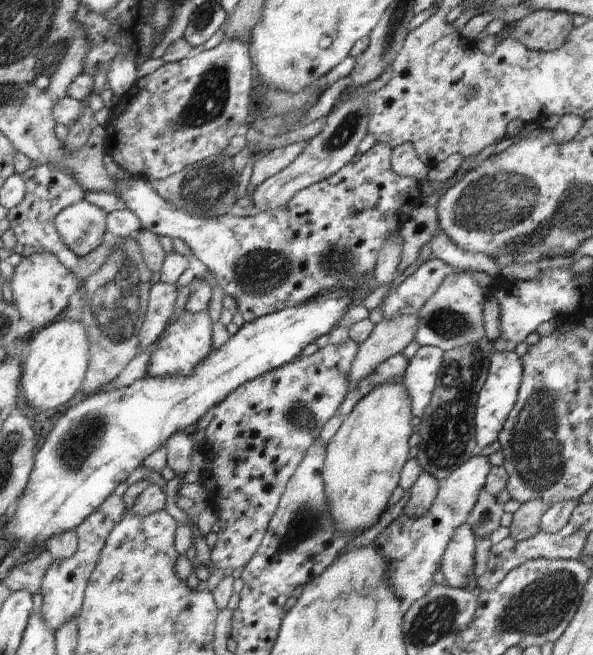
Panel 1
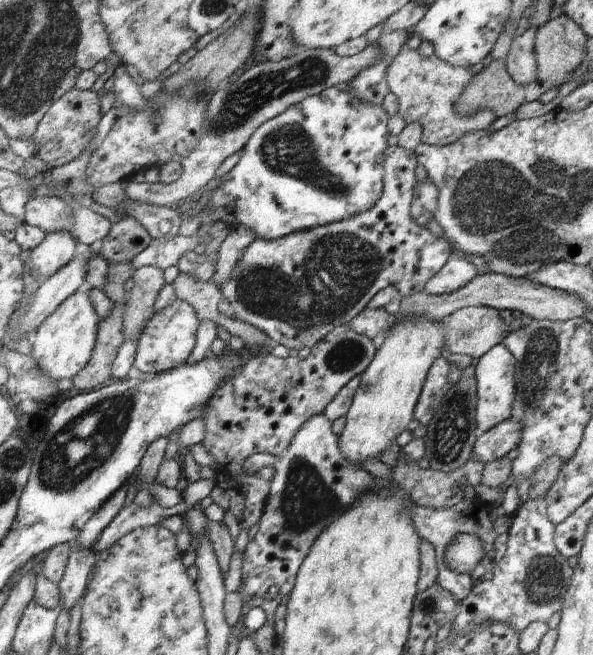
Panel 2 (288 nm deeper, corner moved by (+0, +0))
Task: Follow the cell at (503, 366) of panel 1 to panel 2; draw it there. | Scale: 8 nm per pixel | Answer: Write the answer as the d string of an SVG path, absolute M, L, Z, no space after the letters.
M499 344L495 348L491 348L477 364L477 378L479 378L479 408L477 408L477 418L479 418L479 426L481 426L481 434L485 434L487 430L491 430L493 426L505 422L507 418L511 418L511 406L515 400L515 358L511 356L511 352Z

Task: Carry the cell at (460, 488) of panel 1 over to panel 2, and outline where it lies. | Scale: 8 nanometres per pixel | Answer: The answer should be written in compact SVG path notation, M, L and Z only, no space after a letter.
M507 418L505 422L493 426L491 430L479 436L479 442L475 446L475 458L479 458L477 462L487 464L507 456L509 450L517 448L521 434L523 434L523 428L513 418Z

